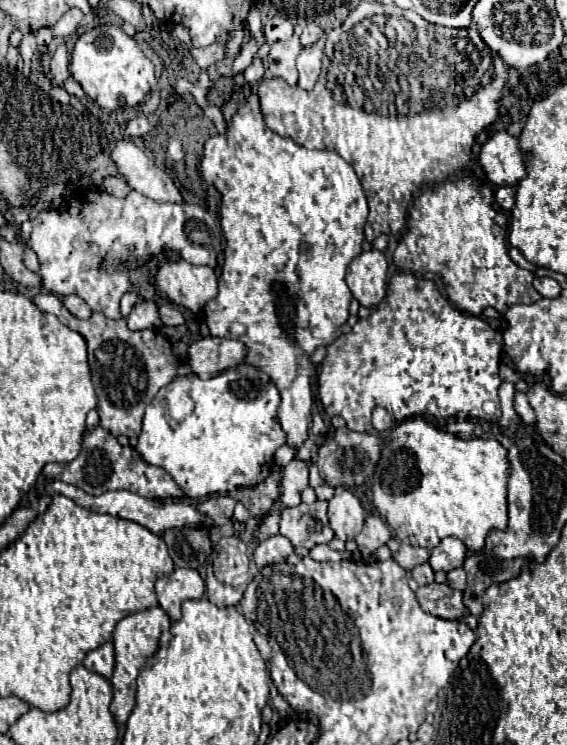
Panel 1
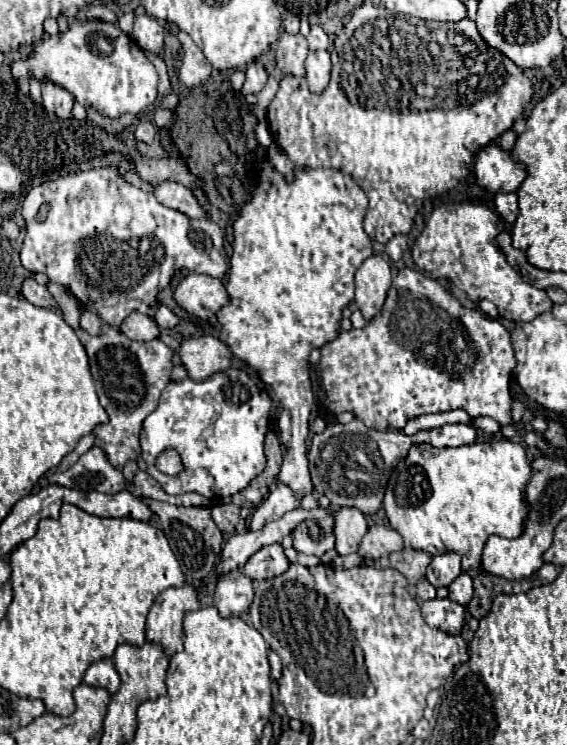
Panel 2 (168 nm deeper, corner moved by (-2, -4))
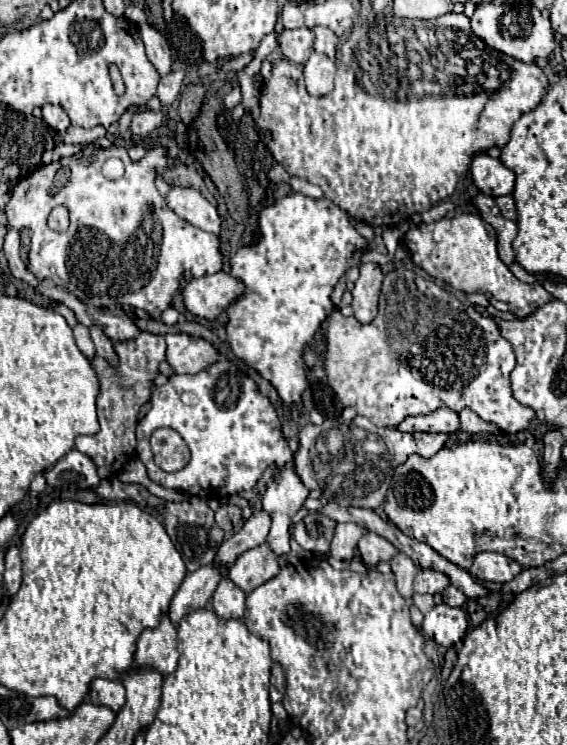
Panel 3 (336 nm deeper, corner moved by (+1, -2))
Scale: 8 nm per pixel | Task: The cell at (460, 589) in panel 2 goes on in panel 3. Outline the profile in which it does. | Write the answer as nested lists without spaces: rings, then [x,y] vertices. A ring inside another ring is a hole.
[[[448,585],[448,587],[444,589],[442,597],[444,597],[444,603],[448,603],[450,607],[462,607],[462,605],[466,603],[466,599],[468,599],[468,597],[466,597],[458,587],[454,587],[454,585]]]

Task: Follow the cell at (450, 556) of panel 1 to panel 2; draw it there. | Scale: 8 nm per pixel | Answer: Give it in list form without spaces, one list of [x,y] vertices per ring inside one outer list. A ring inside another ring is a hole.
[[[443,553],[431,559],[427,567],[427,581],[433,587],[449,587],[461,575],[461,557],[457,553]]]

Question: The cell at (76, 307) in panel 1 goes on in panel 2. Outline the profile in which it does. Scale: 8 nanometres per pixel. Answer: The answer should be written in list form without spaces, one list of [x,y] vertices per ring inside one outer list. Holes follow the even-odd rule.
[[[83,311],[81,313],[81,327],[89,333],[89,335],[99,335],[101,333],[101,319],[97,313],[93,311]]]

